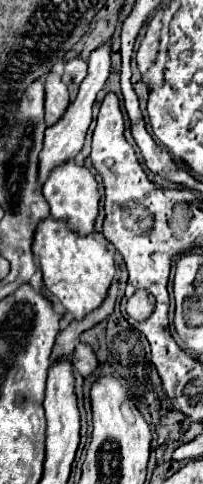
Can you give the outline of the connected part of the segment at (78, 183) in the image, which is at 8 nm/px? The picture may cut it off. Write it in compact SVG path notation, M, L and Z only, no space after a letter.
M69 160L69 164L63 164L63 168L55 168L55 172L51 172L47 178L47 184L43 184L43 196L49 202L51 216L55 220L65 220L67 226L81 236L93 234L93 226L99 216L99 192L93 174L85 166Z

